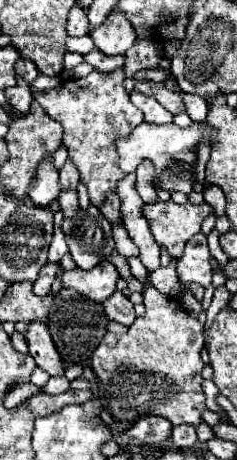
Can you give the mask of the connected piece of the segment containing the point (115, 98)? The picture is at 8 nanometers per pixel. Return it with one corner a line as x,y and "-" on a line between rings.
116,68
114,72
108,72
104,76
100,76
102,72
96,70
90,74
96,76
66,80
48,92
40,92
36,96
36,102
52,120
62,124
64,144
76,168
80,170
80,180
88,188
90,202
100,206
104,202
104,196
108,192
116,192
118,180
124,178
120,168
116,168
116,140
132,132
132,128
142,122
142,116
140,110
128,100
128,92
124,90
124,68

